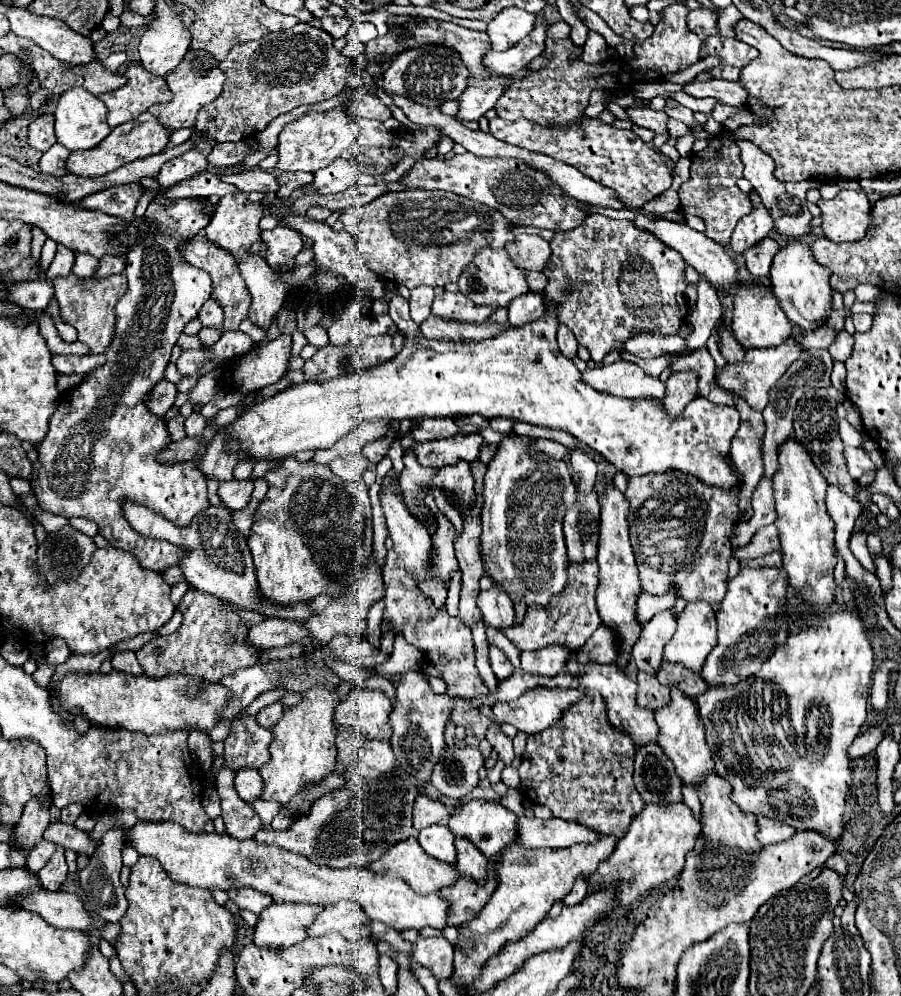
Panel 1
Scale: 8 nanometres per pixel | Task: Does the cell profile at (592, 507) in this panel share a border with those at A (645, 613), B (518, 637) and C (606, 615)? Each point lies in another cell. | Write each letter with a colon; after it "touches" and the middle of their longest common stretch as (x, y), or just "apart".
A: apart
B: touches (582, 562)
C: touches (599, 526)

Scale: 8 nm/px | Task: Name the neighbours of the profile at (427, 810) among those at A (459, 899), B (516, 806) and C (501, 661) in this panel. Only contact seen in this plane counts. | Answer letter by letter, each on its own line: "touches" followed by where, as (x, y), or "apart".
A: apart
B: apart
C: apart

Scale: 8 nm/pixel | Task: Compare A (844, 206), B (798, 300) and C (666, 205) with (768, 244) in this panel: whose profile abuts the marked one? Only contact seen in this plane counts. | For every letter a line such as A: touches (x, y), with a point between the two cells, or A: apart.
A: apart
B: touches (771, 262)
C: apart

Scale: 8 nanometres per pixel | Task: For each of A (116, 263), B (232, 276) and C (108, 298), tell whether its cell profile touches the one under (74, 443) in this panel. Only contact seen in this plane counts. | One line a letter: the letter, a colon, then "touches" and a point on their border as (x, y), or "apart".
A: touches (125, 263)
B: touches (197, 267)
C: touches (114, 312)

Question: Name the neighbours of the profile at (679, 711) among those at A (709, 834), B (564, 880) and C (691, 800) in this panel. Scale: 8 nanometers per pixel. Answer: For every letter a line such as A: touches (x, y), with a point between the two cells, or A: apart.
A: touches (703, 777)
B: apart
C: touches (689, 783)

